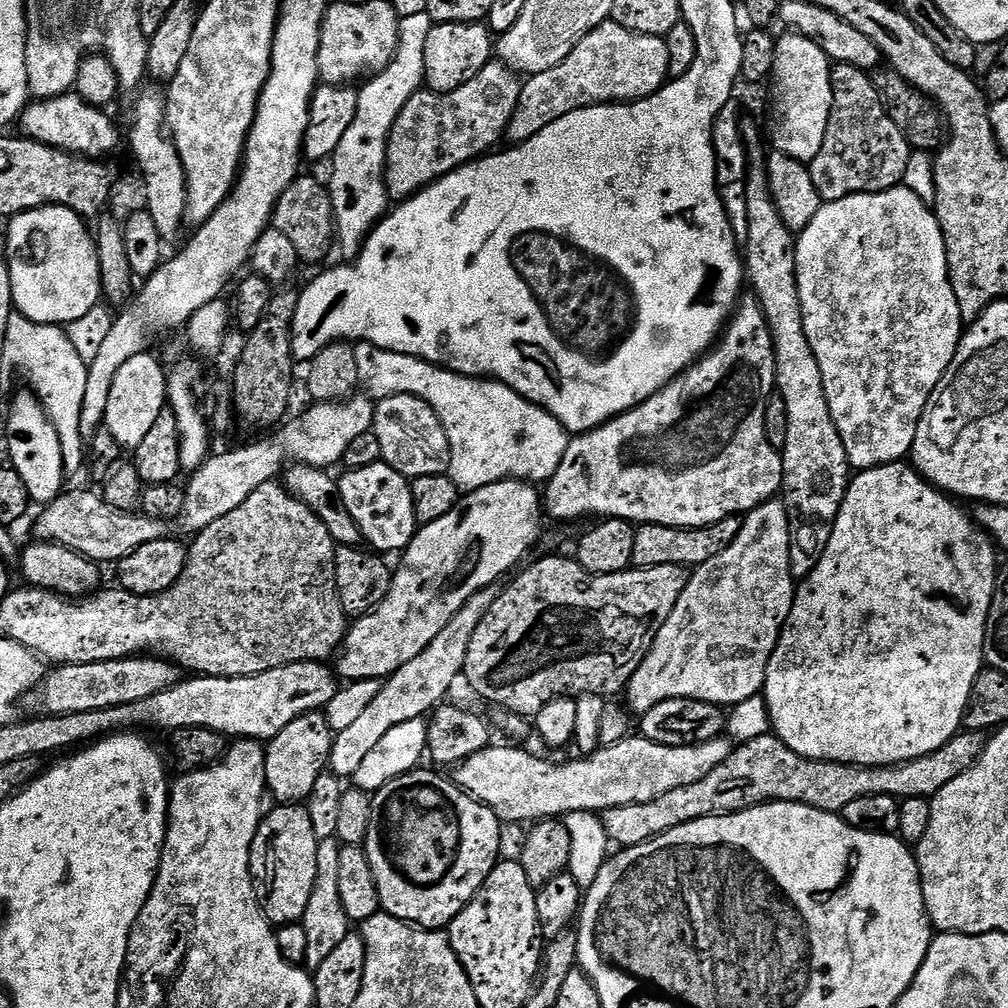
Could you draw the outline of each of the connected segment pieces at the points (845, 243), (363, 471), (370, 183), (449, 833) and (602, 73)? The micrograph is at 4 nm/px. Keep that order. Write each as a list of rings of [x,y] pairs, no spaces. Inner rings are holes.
[[[897,186],[885,192],[863,192],[841,200],[824,202],[818,214],[803,232],[799,233],[796,240],[796,281],[804,315],[806,338],[812,347],[814,358],[818,358],[830,414],[846,446],[849,465],[856,470],[895,464],[903,461],[911,453],[912,443],[918,434],[918,426],[925,419],[934,393],[939,389],[946,370],[951,366],[960,345],[960,338],[966,331],[966,321],[952,285],[952,271],[948,268],[948,241],[944,238],[940,220],[930,207],[929,201],[927,204],[918,193],[904,187]]]
[[[383,462],[348,470],[343,474],[345,476],[338,480],[340,501],[359,526],[363,539],[369,540],[377,548],[377,553],[403,553],[418,531],[416,498],[409,477]]]
[[[427,11],[400,19],[395,58],[382,71],[375,73],[364,88],[359,89],[359,110],[333,152],[330,162],[332,178],[328,181],[328,189],[336,214],[338,252],[340,248],[343,261],[354,262],[357,259],[369,233],[389,211],[390,197],[384,181],[389,135],[403,106],[425,85],[425,48],[433,23]]]
[[[413,770],[386,782],[381,789],[372,796],[372,817],[370,818],[370,830],[362,845],[364,853],[368,856],[370,870],[374,874],[374,882],[378,886],[378,898],[380,907],[394,918],[406,920],[409,924],[415,924],[429,930],[440,930],[452,923],[452,919],[458,915],[476,897],[480,887],[486,882],[486,878],[492,873],[492,867],[498,863],[500,852],[500,828],[502,822],[493,814],[492,809],[486,807],[481,800],[476,800],[468,795],[463,788],[459,788],[451,779],[439,776],[436,772],[420,772]]]
[[[615,22],[602,23],[593,32],[586,34],[586,38],[582,38],[582,42],[578,42],[578,46],[570,50],[568,57],[558,62],[558,66],[539,72],[537,76],[527,77],[520,89],[518,106],[508,124],[507,139],[512,142],[528,140],[534,134],[538,134],[538,130],[546,130],[550,122],[579,108],[590,108],[593,104],[631,102],[642,100],[645,96],[653,96],[655,92],[659,92],[664,87],[669,79],[670,70],[671,50],[665,37],[631,32]]]

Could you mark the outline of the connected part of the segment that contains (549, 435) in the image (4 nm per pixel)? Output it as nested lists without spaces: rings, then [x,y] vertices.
[[[363,342],[355,345],[356,357],[358,358],[358,374],[360,375],[361,385],[366,389],[377,401],[386,399],[388,396],[423,396],[429,395],[428,391],[432,388],[432,396],[430,395],[430,403],[436,409],[436,413],[440,415],[440,420],[444,423],[444,428],[448,431],[448,439],[452,441],[452,466],[450,475],[456,481],[461,490],[475,490],[482,486],[490,486],[497,484],[503,480],[526,480],[529,482],[546,482],[554,474],[554,470],[558,470],[558,466],[562,462],[562,458],[568,449],[568,441],[570,433],[568,429],[561,423],[558,416],[553,416],[547,409],[540,407],[538,404],[532,403],[525,396],[520,396],[509,384],[502,384],[495,378],[481,378],[479,376],[464,376],[461,372],[452,372],[449,368],[442,368],[435,364],[430,364],[426,360],[420,359],[419,356],[407,356],[406,354],[398,354],[397,352],[387,352],[385,348],[376,348],[373,344]]]

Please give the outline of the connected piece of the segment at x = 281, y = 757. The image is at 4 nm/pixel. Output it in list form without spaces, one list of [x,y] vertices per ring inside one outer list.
[[[323,711],[307,712],[294,718],[273,740],[267,741],[266,758],[267,791],[277,796],[284,806],[296,806],[307,801],[320,773],[325,771],[332,754],[334,733],[328,725],[327,715]]]

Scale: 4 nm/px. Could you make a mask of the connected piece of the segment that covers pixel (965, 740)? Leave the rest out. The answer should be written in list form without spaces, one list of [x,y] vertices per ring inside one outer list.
[[[961,730],[950,738],[950,742],[946,742],[946,746],[942,746],[922,758],[907,760],[904,764],[887,764],[881,768],[864,768],[861,764],[830,760],[808,760],[805,756],[800,756],[794,750],[790,750],[790,746],[781,742],[779,736],[769,734],[762,738],[743,741],[721,764],[714,766],[714,770],[710,770],[710,774],[706,774],[704,778],[698,778],[698,782],[690,782],[690,786],[678,786],[650,802],[638,802],[637,804],[607,808],[602,814],[602,819],[609,841],[613,845],[620,844],[616,846],[625,849],[644,844],[647,840],[666,834],[686,822],[694,822],[698,818],[741,812],[747,808],[757,808],[760,804],[778,800],[809,804],[822,809],[824,812],[840,814],[843,813],[846,805],[854,802],[854,798],[866,798],[870,794],[886,794],[897,798],[907,798],[909,796],[927,796],[931,798],[935,796],[938,790],[942,790],[942,786],[954,782],[954,778],[958,778],[958,774],[962,774],[976,765],[976,759],[984,753],[985,743],[985,733]]]

